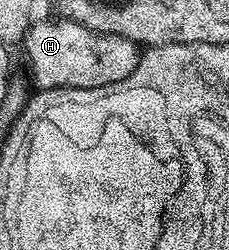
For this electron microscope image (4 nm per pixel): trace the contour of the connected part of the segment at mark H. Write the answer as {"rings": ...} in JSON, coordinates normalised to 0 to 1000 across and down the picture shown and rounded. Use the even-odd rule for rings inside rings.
{"rings":[[[170,100],[114,152],[92,192],[131,256],[131,308],[162,352],[415,356],[511,324],[515,292],[590,280],[611,240],[611,188],[550,148],[376,132],[323,100]]]}

